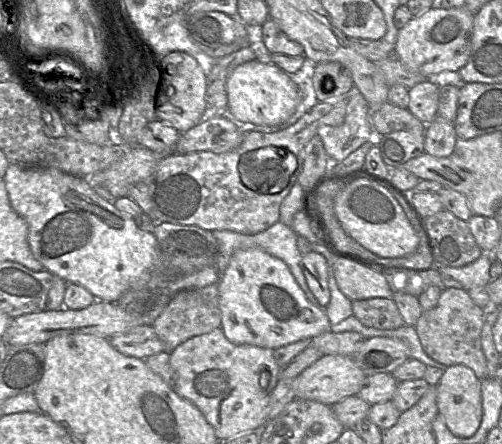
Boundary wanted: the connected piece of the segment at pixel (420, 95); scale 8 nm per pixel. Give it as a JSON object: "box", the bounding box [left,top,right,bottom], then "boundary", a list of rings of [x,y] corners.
{"box":[407,80,440,124],"boundary":[[[425,80],[409,89],[407,109],[424,124],[430,124],[438,114],[440,86]]]}

